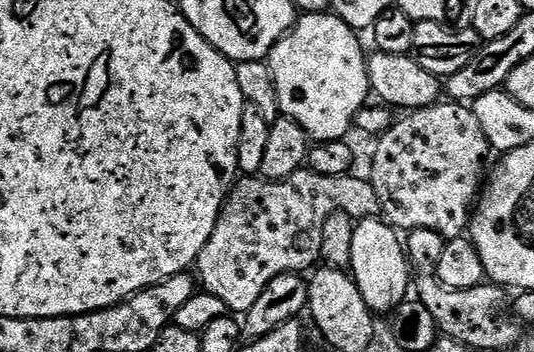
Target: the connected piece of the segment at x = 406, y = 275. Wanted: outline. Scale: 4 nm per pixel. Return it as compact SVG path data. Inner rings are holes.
M378 217L362 219L353 232L353 260L349 273L354 278L365 304L376 315L390 315L408 301L407 289L412 289L412 267L400 235L394 226ZM399 237L399 238L398 238Z

